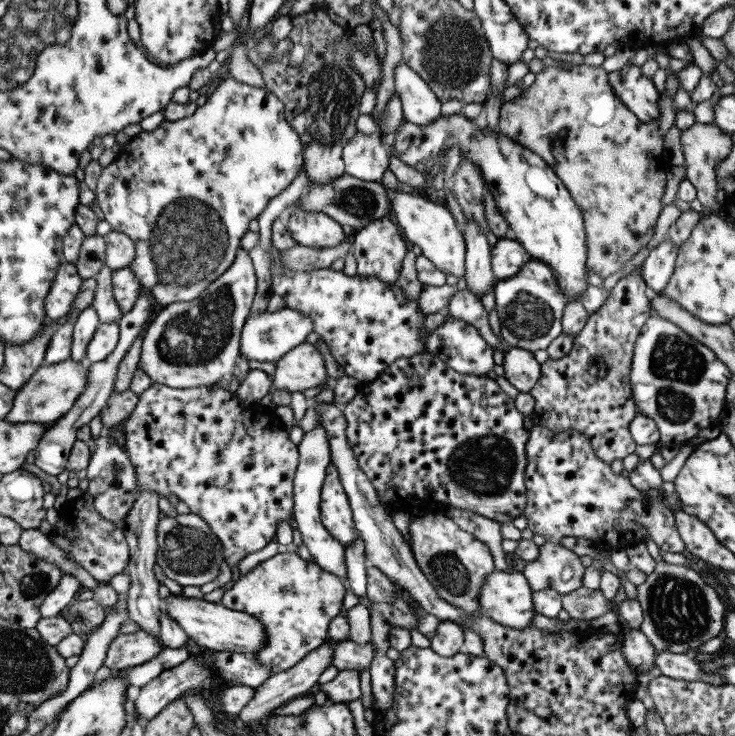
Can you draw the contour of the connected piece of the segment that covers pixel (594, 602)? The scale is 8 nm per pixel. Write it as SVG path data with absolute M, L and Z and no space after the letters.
M583 586L561 595L562 609L578 621L589 621L610 610L610 600L601 595L599 589L591 590Z

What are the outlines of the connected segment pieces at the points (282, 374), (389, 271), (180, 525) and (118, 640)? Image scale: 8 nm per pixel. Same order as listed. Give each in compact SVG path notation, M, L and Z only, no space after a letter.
M305 342L291 348L276 362L272 387L277 391L301 392L322 384L327 378L318 348Z
M388 216L358 228L353 235L353 256L356 260L356 274L359 277L375 277L384 283L394 283L401 268L401 260L407 252L405 239Z
M192 512L178 513L175 517L161 516L157 525L155 564L169 580L180 586L201 586L211 582L219 564L225 561L222 546L210 528Z
M141 629L135 633L118 632L110 640L102 665L111 670L123 671L134 667L146 660L151 660L163 648L158 636L147 634Z

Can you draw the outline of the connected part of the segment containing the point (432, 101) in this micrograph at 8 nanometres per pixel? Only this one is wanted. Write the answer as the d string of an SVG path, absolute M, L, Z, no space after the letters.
M399 61L392 70L394 94L401 101L402 118L417 126L433 124L439 115L439 99L411 68Z

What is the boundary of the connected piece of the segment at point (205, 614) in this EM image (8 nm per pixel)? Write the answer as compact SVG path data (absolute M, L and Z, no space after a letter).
M169 595L165 600L165 614L172 618L179 628L207 651L229 651L253 654L264 647L265 635L262 624L250 614L236 612L223 607L220 603L205 602L203 598L191 600L179 595Z

